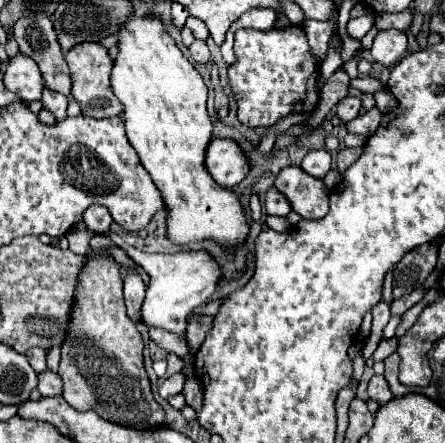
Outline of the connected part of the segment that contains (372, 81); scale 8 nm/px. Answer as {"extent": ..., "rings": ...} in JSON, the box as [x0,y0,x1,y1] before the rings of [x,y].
{"extent":[350,76,386,94],"rings":[[[370,76],[354,78],[354,80],[350,80],[350,86],[352,86],[352,88],[356,88],[356,90],[360,90],[360,92],[370,92],[370,94],[374,94],[374,92],[378,92],[378,90],[384,90],[384,88],[386,88],[386,84],[384,84],[384,82],[380,82],[378,78],[370,78]]]}

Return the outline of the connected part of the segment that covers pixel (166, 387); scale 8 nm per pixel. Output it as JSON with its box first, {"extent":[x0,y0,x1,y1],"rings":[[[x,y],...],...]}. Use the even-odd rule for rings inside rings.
{"extent":[158,372,186,400],"rings":[[[178,372],[178,374],[174,374],[174,376],[168,376],[168,378],[160,384],[158,394],[160,394],[164,400],[168,400],[170,396],[176,396],[176,394],[182,392],[184,382],[186,382],[186,376],[184,376],[182,372]]]}

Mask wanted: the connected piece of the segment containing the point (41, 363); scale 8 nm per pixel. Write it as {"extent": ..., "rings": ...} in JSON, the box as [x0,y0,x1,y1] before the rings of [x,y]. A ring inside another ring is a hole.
{"extent":[28,348,46,372],"rings":[[[30,348],[28,350],[28,362],[36,372],[44,372],[46,370],[46,350],[42,348]]]}

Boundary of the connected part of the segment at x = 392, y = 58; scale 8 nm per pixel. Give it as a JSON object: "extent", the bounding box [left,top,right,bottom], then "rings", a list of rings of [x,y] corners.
{"extent":[370,30,408,68],"rings":[[[382,30],[374,38],[370,54],[372,54],[374,62],[390,68],[404,56],[406,46],[408,46],[408,42],[406,42],[404,32],[400,32],[400,30]]]}

